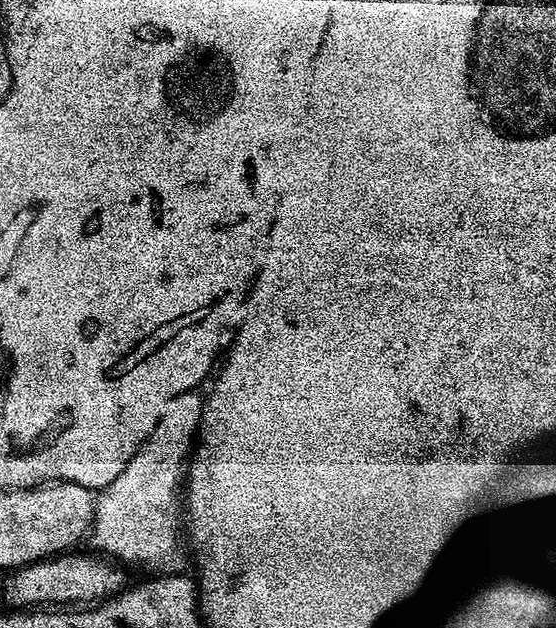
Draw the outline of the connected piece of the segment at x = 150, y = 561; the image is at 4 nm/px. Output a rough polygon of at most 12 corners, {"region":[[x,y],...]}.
{"region":[[179,395],[95,496],[97,552],[180,573],[204,399]]}

